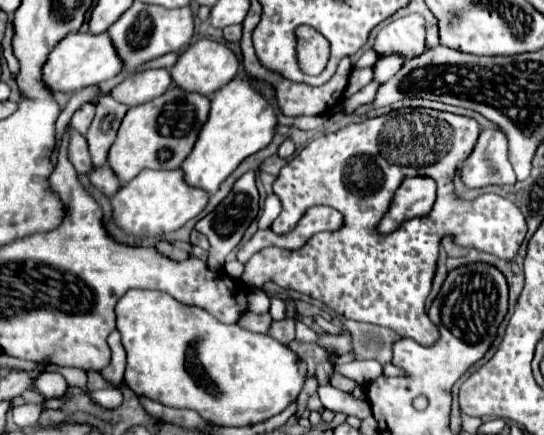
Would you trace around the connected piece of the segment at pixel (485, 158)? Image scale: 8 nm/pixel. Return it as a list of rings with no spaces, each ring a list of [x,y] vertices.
[[[484,129],[466,157],[462,171],[462,183],[468,189],[478,189],[486,185],[512,185],[516,183],[514,169],[508,161],[508,143],[502,131]]]

